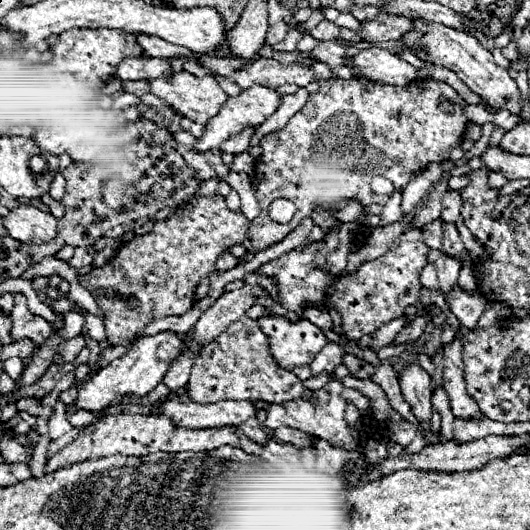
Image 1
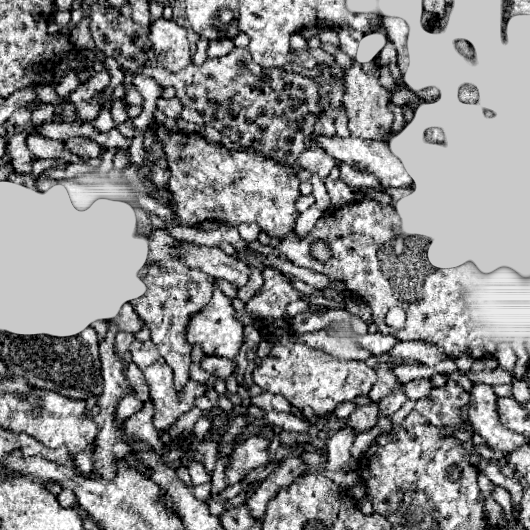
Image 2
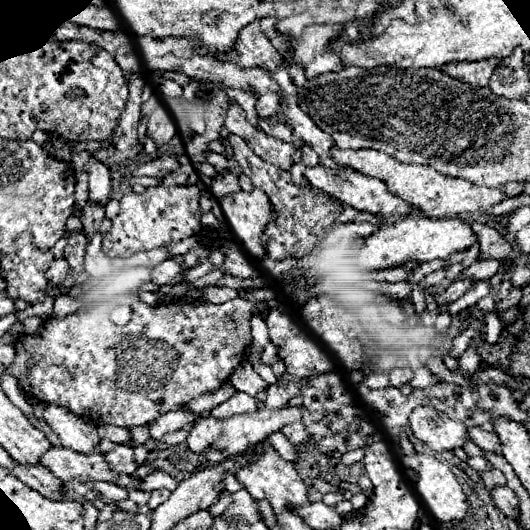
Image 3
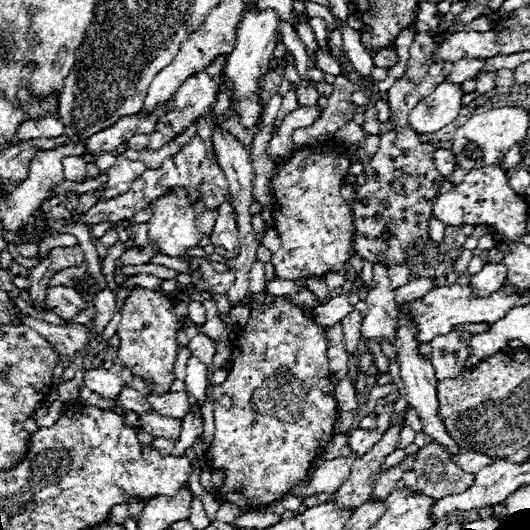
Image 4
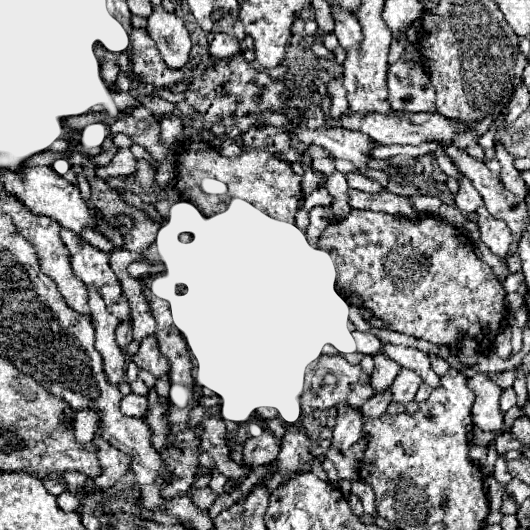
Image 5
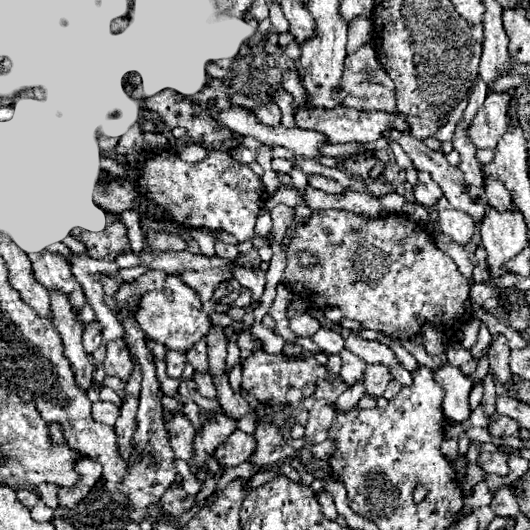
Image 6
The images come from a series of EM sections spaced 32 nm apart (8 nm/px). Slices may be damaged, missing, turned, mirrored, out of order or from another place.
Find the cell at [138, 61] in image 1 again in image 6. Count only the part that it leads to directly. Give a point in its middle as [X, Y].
[303, 27]

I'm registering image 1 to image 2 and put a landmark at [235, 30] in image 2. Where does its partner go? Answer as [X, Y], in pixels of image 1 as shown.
[52, 161]

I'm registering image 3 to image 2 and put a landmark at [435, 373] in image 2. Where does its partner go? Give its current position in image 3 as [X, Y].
[52, 294]

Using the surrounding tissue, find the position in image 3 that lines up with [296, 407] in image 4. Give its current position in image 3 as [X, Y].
[137, 381]

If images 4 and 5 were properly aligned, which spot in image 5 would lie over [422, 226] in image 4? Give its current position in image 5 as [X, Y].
[279, 84]

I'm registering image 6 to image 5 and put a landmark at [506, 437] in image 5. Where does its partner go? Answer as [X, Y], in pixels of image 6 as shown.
[476, 429]

